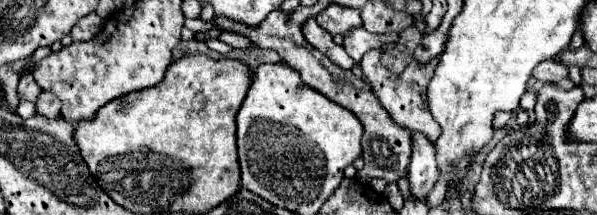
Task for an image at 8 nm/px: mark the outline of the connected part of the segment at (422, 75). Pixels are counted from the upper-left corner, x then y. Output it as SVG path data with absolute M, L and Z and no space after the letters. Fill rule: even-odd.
M369 50L363 60L361 60L361 70L365 74L365 78L371 82L371 88L375 92L375 96L379 98L381 106L391 114L391 118L403 126L409 128L413 132L423 132L431 142L437 140L439 136L439 124L435 124L429 108L427 108L427 84L433 76L435 66L439 64L439 58L433 58L429 64L425 64L425 68L405 68L401 76L389 72L387 68L383 68L379 64L379 50Z

